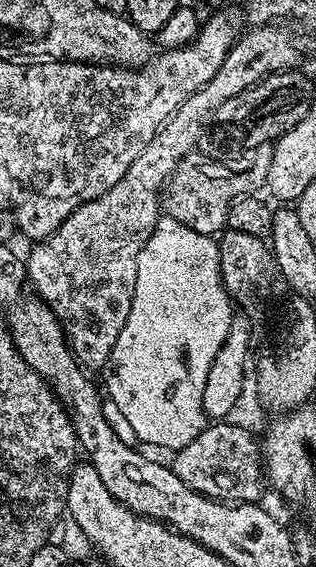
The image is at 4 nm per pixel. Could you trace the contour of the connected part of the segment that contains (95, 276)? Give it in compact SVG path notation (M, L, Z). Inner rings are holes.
M275 22L260 24L247 30L251 32L245 33L244 36L240 35L231 45L225 62L221 62L221 70L217 70L217 74L213 74L213 78L209 78L209 82L205 82L205 86L201 86L201 90L197 90L192 96L185 98L185 102L181 102L179 109L163 123L161 130L157 130L157 134L153 134L153 142L149 142L149 146L145 146L145 150L141 150L141 154L133 162L133 166L129 166L129 170L125 170L121 182L117 182L117 186L112 186L110 190L105 190L105 194L101 194L97 198L85 202L77 210L73 210L73 214L69 214L69 218L65 218L65 222L61 222L58 230L48 236L46 240L38 241L31 246L32 250L25 258L25 274L28 283L35 286L36 295L44 303L52 306L63 304L61 318L64 335L75 359L84 369L106 369L107 359L111 356L113 346L116 345L117 337L121 334L121 329L125 326L125 321L129 316L129 310L132 308L132 298L137 280L137 258L159 221L163 188L181 161L190 152L198 149L199 139L202 138L203 130L211 121L211 116L217 110L217 106L225 106L225 102L229 102L229 98L249 90L266 76L271 76L275 72L290 72L300 67L299 52L295 49L290 34L279 27L283 26Z

